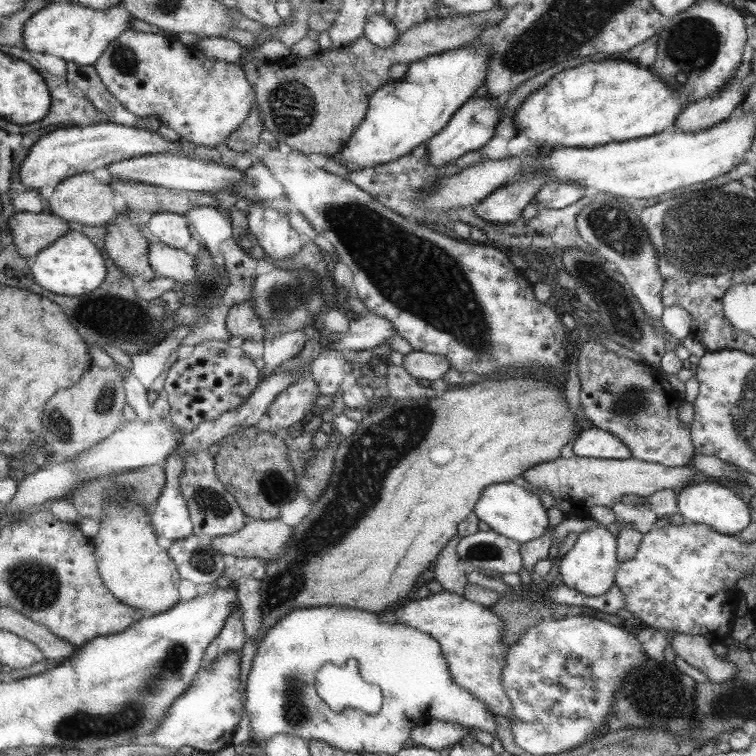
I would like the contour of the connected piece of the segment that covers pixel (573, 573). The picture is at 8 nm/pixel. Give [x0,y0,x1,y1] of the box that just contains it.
[559,523,619,596]

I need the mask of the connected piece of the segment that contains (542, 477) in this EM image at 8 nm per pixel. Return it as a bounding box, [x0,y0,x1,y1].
[521,455,705,518]

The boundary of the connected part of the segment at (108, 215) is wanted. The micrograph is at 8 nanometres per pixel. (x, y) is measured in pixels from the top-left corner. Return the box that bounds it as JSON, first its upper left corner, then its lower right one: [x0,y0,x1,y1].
[48,173,116,226]

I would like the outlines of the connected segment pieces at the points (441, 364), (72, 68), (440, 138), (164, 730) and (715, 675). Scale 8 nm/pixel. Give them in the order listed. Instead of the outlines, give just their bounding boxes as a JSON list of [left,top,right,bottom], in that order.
[[401,351,451,381],[66,62,138,126],[427,86,502,167],[152,650,246,753],[669,633,738,684]]

